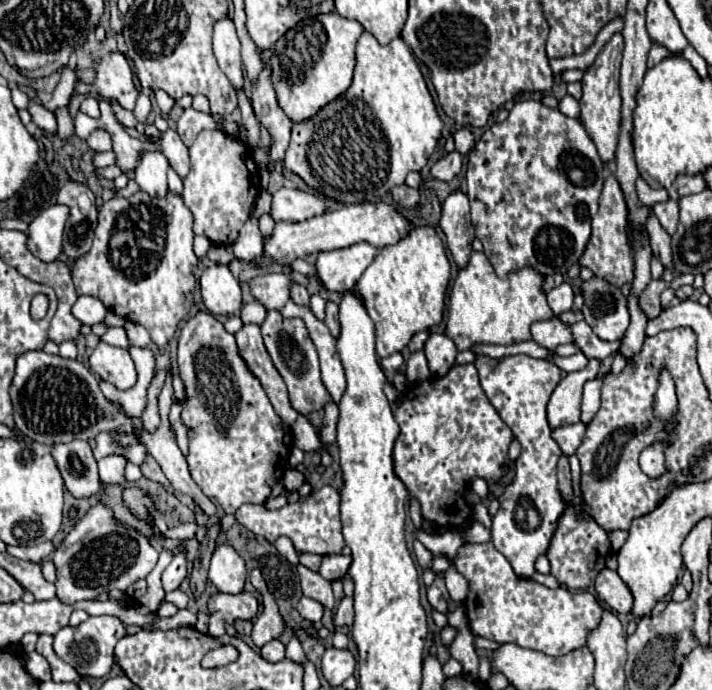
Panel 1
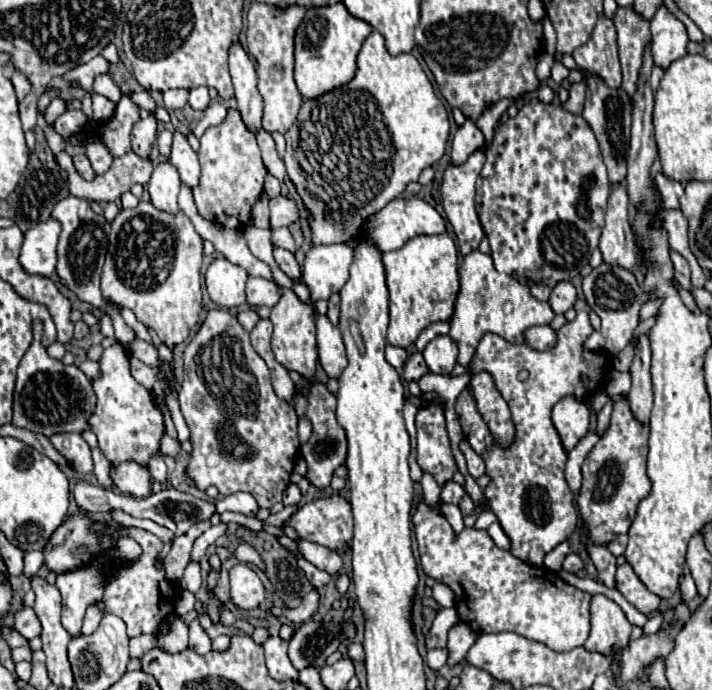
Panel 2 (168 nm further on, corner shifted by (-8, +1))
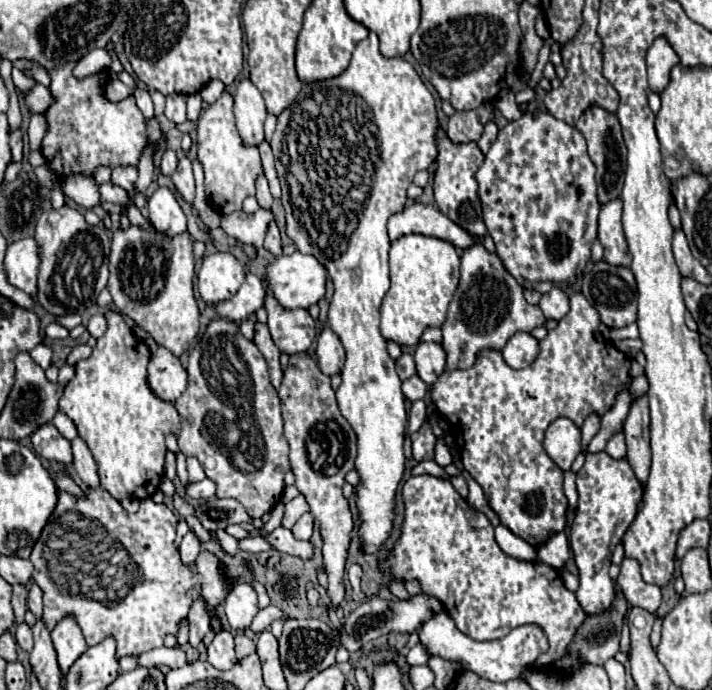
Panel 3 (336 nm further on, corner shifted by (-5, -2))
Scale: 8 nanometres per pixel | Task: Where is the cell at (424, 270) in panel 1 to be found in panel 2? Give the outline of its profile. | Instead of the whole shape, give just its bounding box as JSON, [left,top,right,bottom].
[383,232,459,348]

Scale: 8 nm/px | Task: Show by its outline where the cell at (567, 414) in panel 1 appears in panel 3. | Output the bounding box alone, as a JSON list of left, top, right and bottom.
[544,419,580,471]

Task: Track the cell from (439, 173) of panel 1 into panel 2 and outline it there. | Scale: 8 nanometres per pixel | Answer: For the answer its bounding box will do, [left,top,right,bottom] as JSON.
[451,120,485,166]

